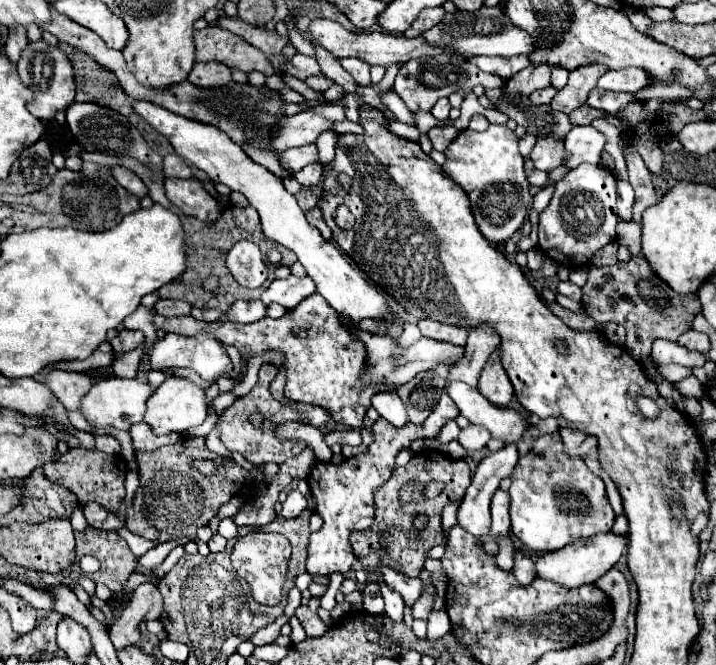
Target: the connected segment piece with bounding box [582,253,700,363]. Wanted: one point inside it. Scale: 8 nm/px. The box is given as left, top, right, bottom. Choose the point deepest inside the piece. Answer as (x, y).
(630, 293)

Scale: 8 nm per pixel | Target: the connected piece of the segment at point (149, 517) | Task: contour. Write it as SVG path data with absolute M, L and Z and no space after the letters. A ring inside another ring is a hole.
M186 437L176 445L158 447L154 451L136 451L136 461L140 471L140 487L132 505L126 507L126 527L132 533L156 543L176 541L182 537L194 541L196 529L208 525L222 503L230 501L248 481L256 481L256 475L238 463L228 463L224 457L212 453L202 437ZM198 457L218 459L218 463L224 463L224 469L212 477L204 477L190 465Z

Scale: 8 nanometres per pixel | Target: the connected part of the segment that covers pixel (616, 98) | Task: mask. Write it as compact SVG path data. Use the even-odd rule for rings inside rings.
M594 89L588 95L588 101L586 103L590 107L594 107L594 109L602 109L602 111L608 111L608 113L616 113L616 111L628 107L634 101L636 101L636 97L632 93L612 93L612 91Z

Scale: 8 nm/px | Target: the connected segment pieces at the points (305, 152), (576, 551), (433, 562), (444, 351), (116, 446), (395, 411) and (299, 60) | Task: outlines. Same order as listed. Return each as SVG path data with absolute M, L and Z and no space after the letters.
M316 143L304 145L304 147L294 147L294 149L288 149L288 151L284 151L280 155L280 165L282 165L284 177L294 175L304 165L316 163L316 161L318 161L318 147L316 147Z
M600 533L600 535L588 537L588 539L580 539L576 543L570 543L568 547L562 547L560 551L542 553L536 559L536 577L548 579L548 581L558 583L568 589L590 585L614 567L614 563L620 559L624 547L626 547L626 539L620 535L614 535L614 533Z
M428 557L428 559L426 559L426 565L424 565L424 569L426 569L428 573L432 573L434 577L438 577L438 579L444 579L444 581L446 581L444 567L442 567L440 559L432 559L432 557Z
M356 329L356 335L360 337L360 341L366 347L368 353L368 377L380 377L376 379L378 383L388 383L388 385L402 385L408 383L416 373L434 369L440 363L456 363L460 359L460 355L464 355L464 347L456 347L452 343L440 343L436 339L428 339L422 337L418 343L414 343L408 349L400 349L396 341L392 341L390 337L378 337L378 335L366 335L360 329Z
M98 435L96 437L96 447L102 451L102 453L108 453L108 455L118 455L120 453L120 443L116 437L112 435Z
M376 393L372 397L372 407L394 427L404 427L406 423L410 423L408 413L404 409L404 403L400 401L400 397L396 393Z
M296 53L292 59L288 59L288 65L286 65L286 73L298 77L298 79L306 79L310 75L322 75L316 59L312 57L306 57L302 53Z

